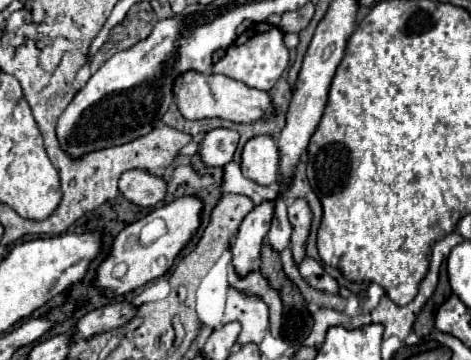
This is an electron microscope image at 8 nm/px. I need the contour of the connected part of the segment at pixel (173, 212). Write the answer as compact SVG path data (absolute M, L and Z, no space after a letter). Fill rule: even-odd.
M185 195L185 197L179 197L179 199L171 201L171 203L165 203L165 205L157 207L147 217L143 217L143 219L131 223L129 227L125 227L115 237L109 257L99 265L95 285L105 289L107 297L115 297L115 295L125 295L125 293L129 293L129 291L133 291L137 287L143 287L145 283L161 277L161 275L165 275L171 269L171 265L175 263L181 249L197 233L197 229L201 225L201 213L203 213L203 201L199 197L195 197L195 195ZM153 217L159 217L159 219L165 221L167 233L163 237L159 237L151 247L143 247L143 245L139 245L139 231L141 231L143 223L151 221Z

